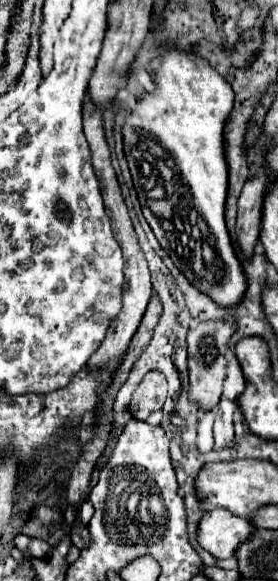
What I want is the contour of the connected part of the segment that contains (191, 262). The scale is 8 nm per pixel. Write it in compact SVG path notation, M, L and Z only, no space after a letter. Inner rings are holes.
M169 49L165 55L161 55L153 81L157 85L155 93L141 95L123 127L125 155L133 175L133 185L139 191L143 215L153 229L159 245L167 251L185 279L195 289L211 297L219 307L235 307L247 293L247 275L235 253L225 223L229 167L225 161L223 133L233 111L233 87L199 55L181 53L175 49Z

